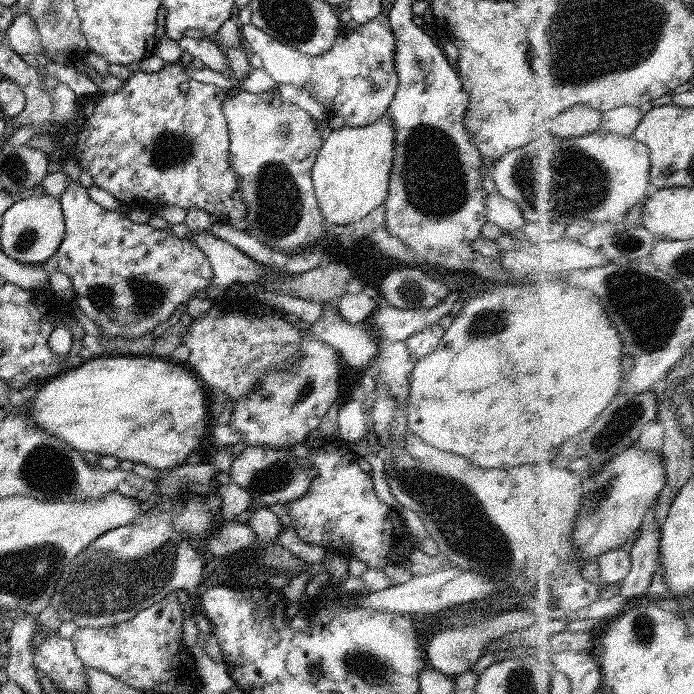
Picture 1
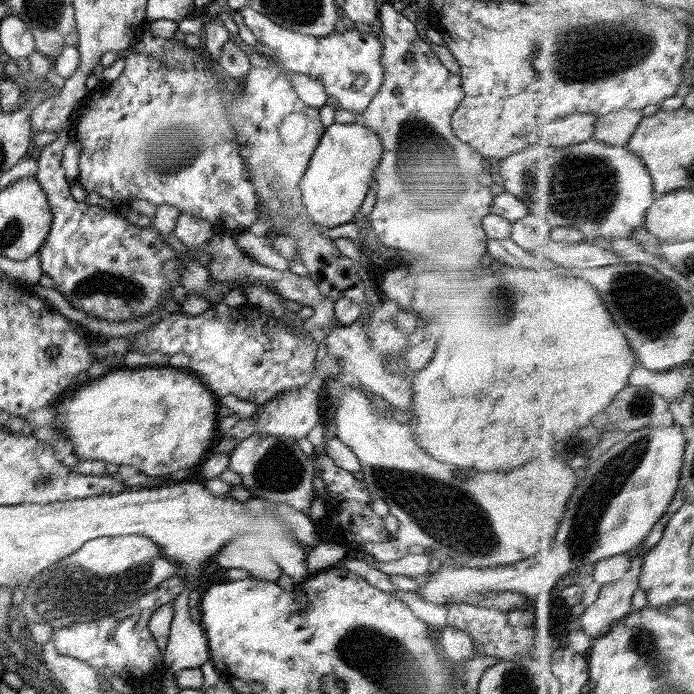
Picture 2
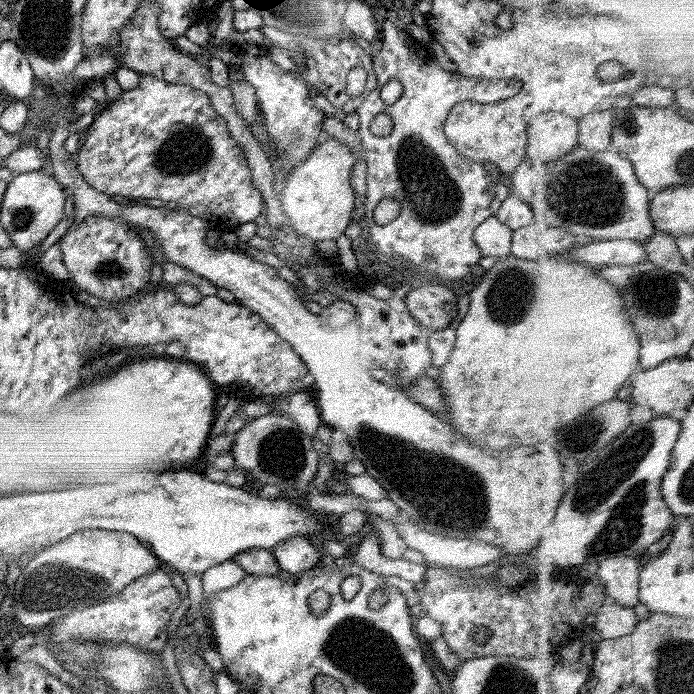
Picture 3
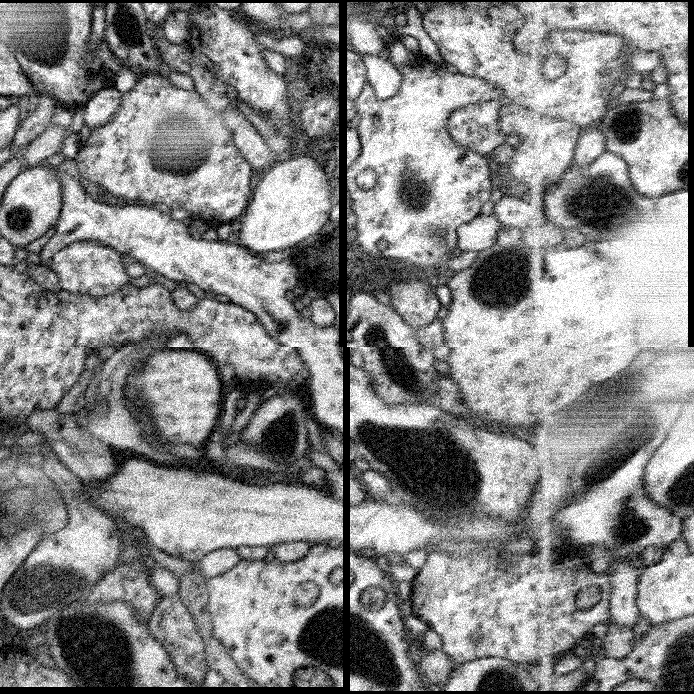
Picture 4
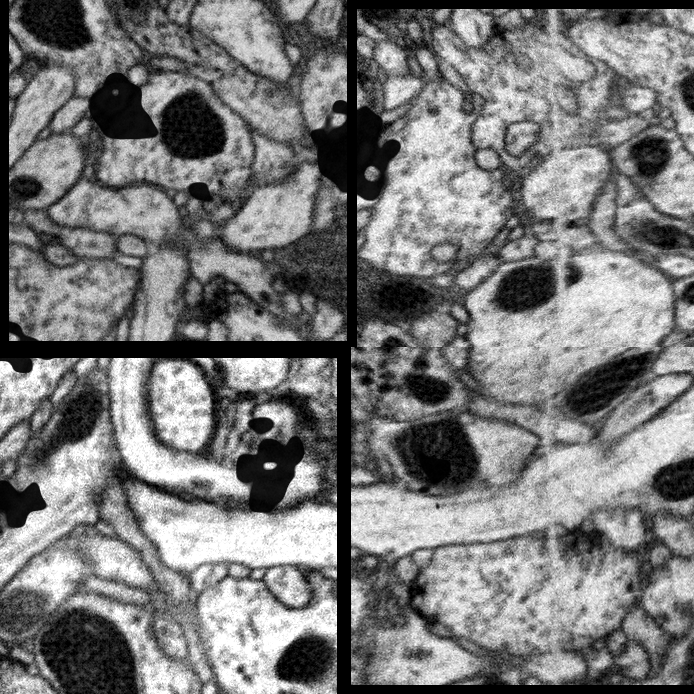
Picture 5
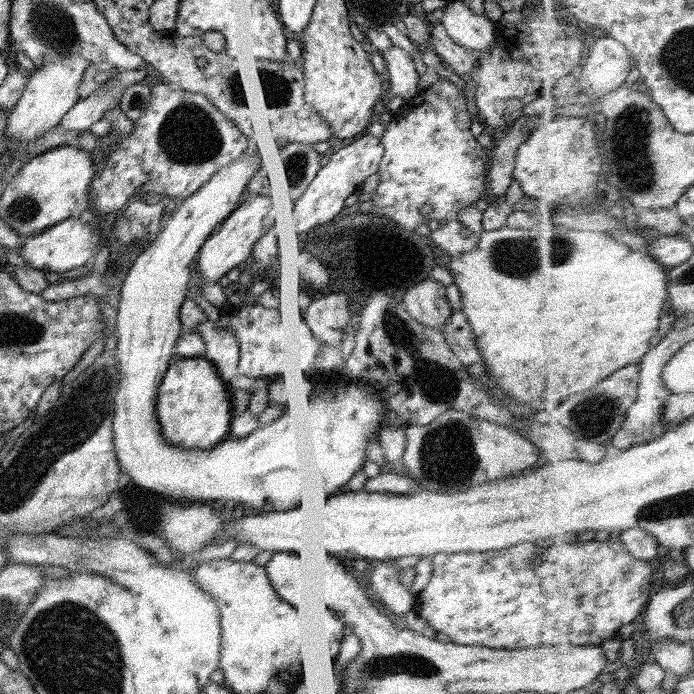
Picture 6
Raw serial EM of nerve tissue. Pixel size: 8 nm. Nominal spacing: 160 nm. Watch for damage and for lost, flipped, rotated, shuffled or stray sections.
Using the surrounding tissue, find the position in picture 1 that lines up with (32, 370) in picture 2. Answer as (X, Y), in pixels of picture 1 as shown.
(35, 356)

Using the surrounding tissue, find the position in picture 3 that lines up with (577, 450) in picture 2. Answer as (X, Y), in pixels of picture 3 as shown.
(575, 453)

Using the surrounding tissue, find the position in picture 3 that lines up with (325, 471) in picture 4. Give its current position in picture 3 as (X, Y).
(329, 476)

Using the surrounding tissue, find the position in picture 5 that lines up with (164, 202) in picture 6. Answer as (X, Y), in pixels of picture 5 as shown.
(167, 188)

